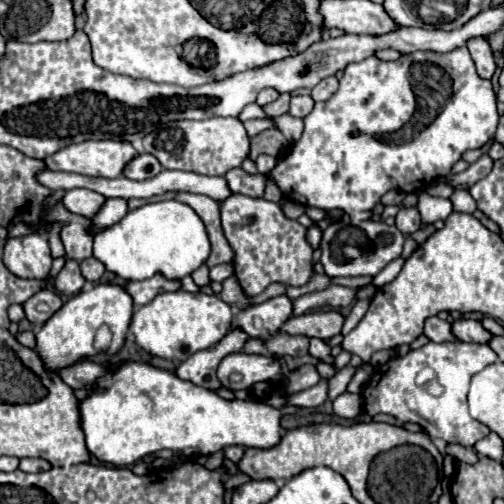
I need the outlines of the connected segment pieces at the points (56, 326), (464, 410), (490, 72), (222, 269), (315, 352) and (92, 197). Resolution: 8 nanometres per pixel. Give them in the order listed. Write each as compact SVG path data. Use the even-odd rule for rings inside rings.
M96 284L90 290L82 290L80 294L72 296L54 316L38 330L36 334L36 350L40 352L40 358L44 360L44 366L48 370L58 370L64 366L74 364L80 356L92 356L96 354L92 342L94 334L102 324L108 324L112 330L112 344L108 352L118 352L124 344L124 336L128 332L128 324L134 312L132 296L126 292L120 284Z
M428 342L428 344L424 344L424 346L416 348L416 350L410 350L404 358L396 358L396 362L390 360L388 364L376 368L372 380L368 382L368 390L366 390L366 386L364 386L362 392L364 410L370 414L370 416L384 412L384 414L390 414L390 416L398 418L400 422L416 422L416 424L420 424L420 426L430 434L430 438L442 438L444 442L452 442L452 444L460 444L460 446L472 448L478 440L482 440L482 438L490 432L490 428L484 426L484 424L480 424L478 420L474 420L474 418L470 416L470 404L466 404L466 394L470 394L472 378L474 378L474 384L476 384L476 380L482 378L482 372L484 372L492 362L496 362L496 360L498 360L496 352L492 352L492 348L488 348L486 344L466 344L466 342L436 344L436 342ZM430 368L436 370L438 374L432 372ZM438 376L440 376L442 380L448 380L448 382L444 382L444 384L446 384L446 386L444 386L446 392L444 392L442 384L438 382ZM426 392L432 394L432 396L440 396L440 394L444 392L444 398L430 398Z
M474 38L474 40L468 42L468 50L470 50L472 60L476 64L478 76L484 78L484 80L490 80L496 72L496 64L494 64L494 58L492 58L490 44L484 38Z
M218 264L218 266L210 268L210 280L216 280L216 282L222 282L224 278L228 278L232 274L234 274L232 264Z
M312 338L312 340L310 340L310 354L312 354L314 358L318 358L320 362L326 362L326 364L334 364L334 356L332 356L332 350L330 350L330 346L328 346L324 340Z
M74 188L74 190L68 190L62 198L62 204L66 206L66 210L70 210L72 214L78 214L78 216L86 216L86 218L92 218L98 208L104 204L104 196L100 196L98 192L92 192L92 190L84 190L84 188Z

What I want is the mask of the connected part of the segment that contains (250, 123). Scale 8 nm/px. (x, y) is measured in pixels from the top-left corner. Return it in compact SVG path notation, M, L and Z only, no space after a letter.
M270 118L252 119L243 122L248 136L253 137L260 132L274 126L274 122Z

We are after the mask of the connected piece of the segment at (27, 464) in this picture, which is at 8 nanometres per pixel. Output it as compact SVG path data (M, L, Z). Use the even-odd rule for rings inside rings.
M22 458L20 460L22 472L42 472L42 470L48 470L48 468L52 468L50 462L46 462L42 458Z

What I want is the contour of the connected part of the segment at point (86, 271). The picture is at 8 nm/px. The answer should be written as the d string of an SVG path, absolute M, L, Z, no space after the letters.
M94 256L88 258L88 260L82 260L82 262L80 262L80 270L82 270L82 276L84 276L88 282L98 282L100 276L106 272L104 264L100 264L100 260L96 260Z

